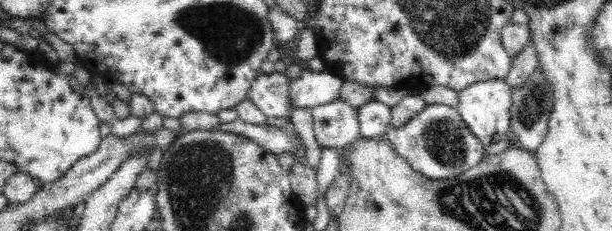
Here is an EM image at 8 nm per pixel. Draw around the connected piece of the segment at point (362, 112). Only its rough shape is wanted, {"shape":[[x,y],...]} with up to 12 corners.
{"shape":[[379,101],[358,108],[359,137],[383,137],[392,108]]}

